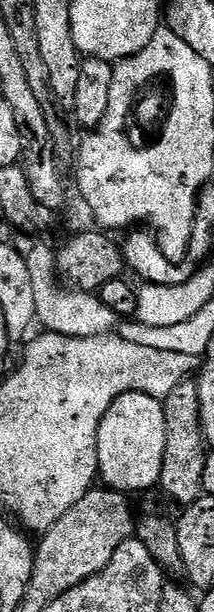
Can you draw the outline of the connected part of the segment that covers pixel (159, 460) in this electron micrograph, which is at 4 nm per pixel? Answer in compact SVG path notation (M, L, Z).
M128 392L108 408L98 433L98 473L103 487L119 492L150 490L162 480L168 448L166 407L147 394Z

